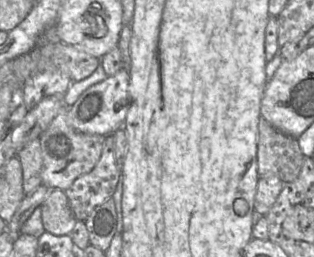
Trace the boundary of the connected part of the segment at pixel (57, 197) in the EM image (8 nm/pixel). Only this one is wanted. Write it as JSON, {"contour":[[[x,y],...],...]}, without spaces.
{"contour":[[[50,190],[41,205],[41,210],[43,226],[51,234],[69,235],[77,222],[64,190]]]}

